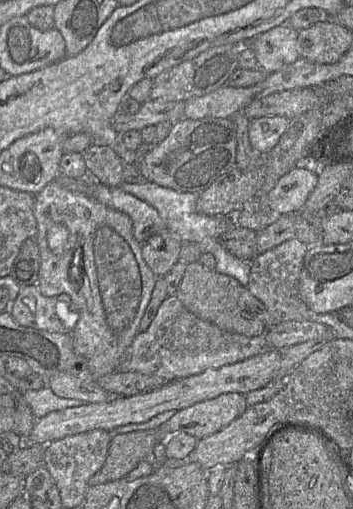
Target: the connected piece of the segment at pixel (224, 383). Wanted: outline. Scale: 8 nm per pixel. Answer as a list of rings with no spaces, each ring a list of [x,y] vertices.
[[[269,349],[237,363],[224,365],[217,369],[207,369],[202,373],[171,381],[148,393],[131,397],[113,397],[110,401],[103,403],[87,403],[78,407],[54,411],[36,420],[30,436],[23,440],[23,443],[46,446],[56,440],[93,430],[110,432],[127,424],[144,423],[165,411],[181,410],[224,393],[246,395],[265,387],[274,380],[275,371],[279,367],[280,361],[280,350]]]

